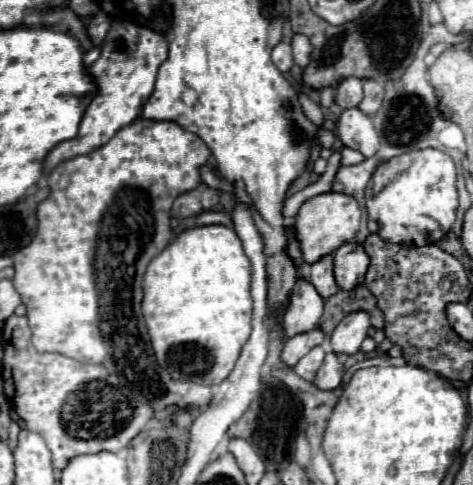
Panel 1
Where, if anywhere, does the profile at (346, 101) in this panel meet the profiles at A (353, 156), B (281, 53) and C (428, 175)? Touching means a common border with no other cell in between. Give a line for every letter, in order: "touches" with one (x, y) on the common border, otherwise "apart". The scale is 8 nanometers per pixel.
A: apart
B: apart
C: apart

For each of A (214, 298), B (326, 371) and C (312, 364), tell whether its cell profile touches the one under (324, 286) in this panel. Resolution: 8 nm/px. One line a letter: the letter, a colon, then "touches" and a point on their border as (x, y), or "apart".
A: apart
B: apart
C: apart

